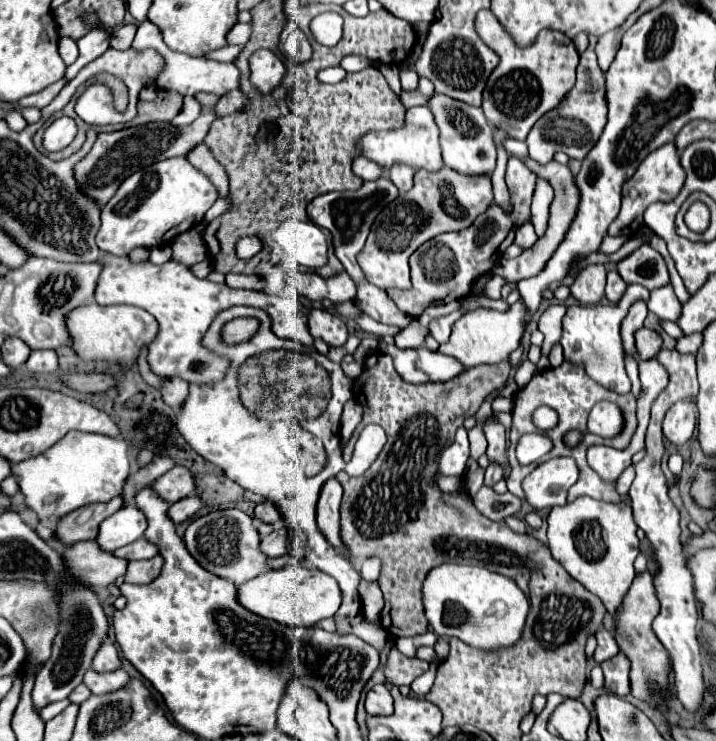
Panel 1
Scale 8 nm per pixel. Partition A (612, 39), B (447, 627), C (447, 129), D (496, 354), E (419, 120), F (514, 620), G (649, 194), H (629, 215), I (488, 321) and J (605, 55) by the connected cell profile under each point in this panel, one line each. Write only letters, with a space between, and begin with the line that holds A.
A J
B F
C
D I
E
G H

